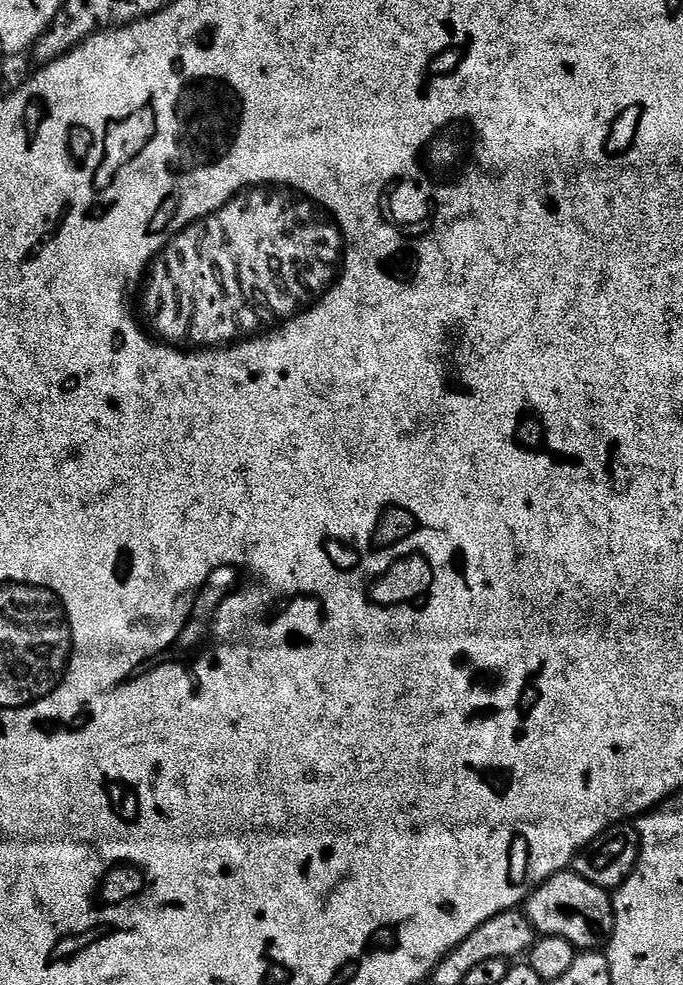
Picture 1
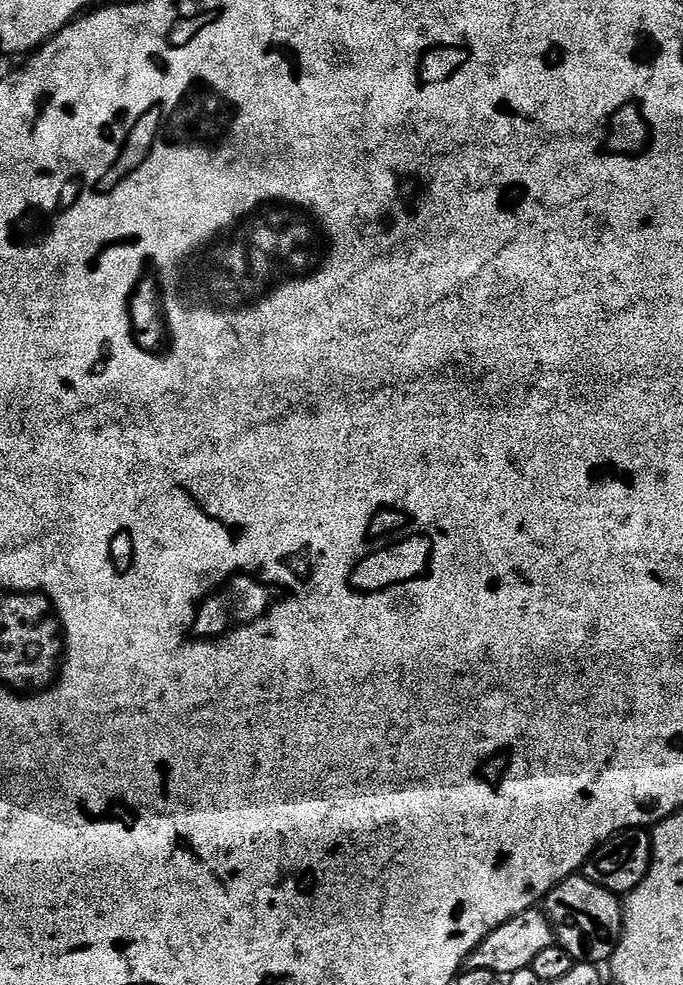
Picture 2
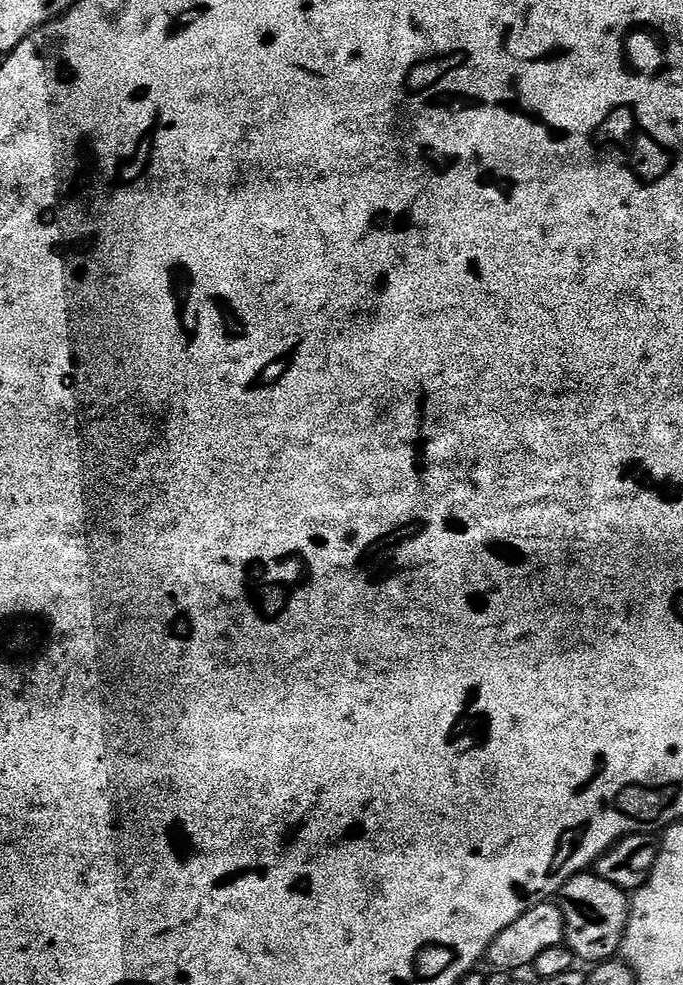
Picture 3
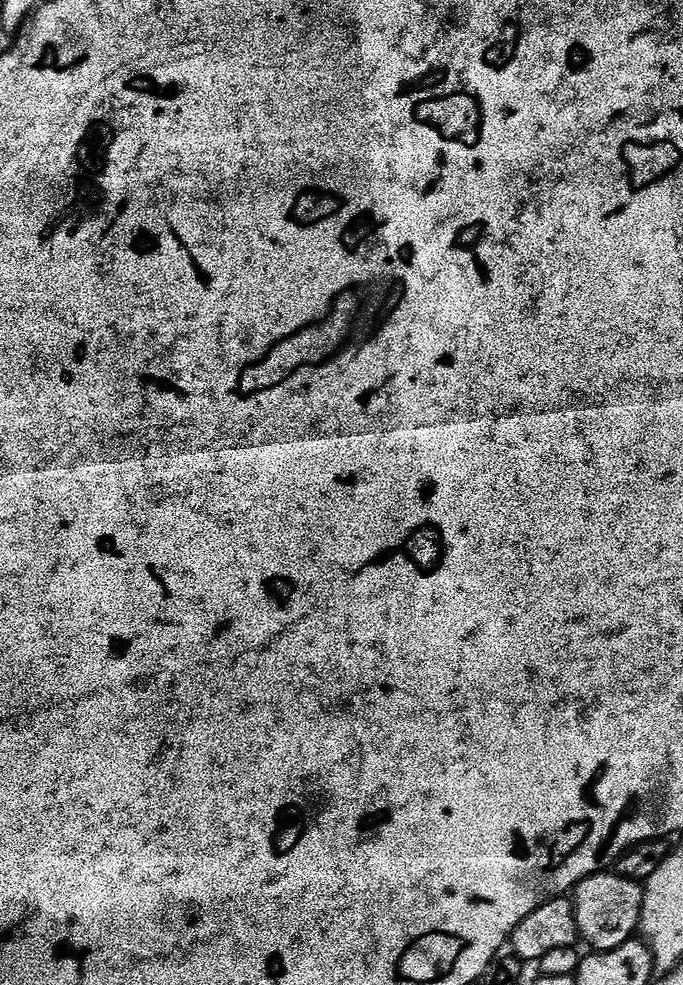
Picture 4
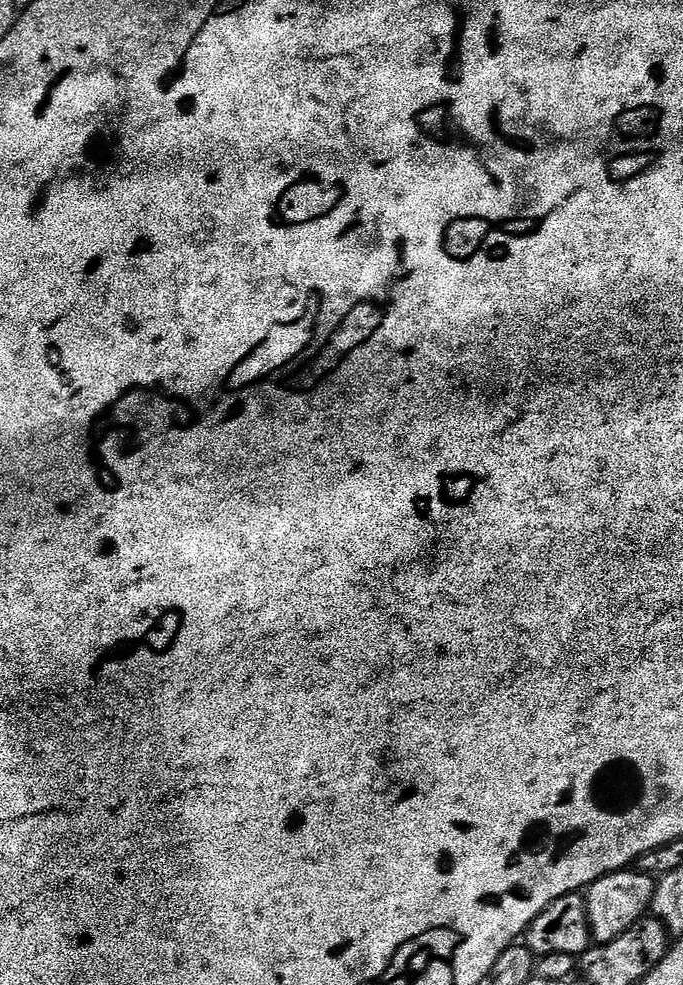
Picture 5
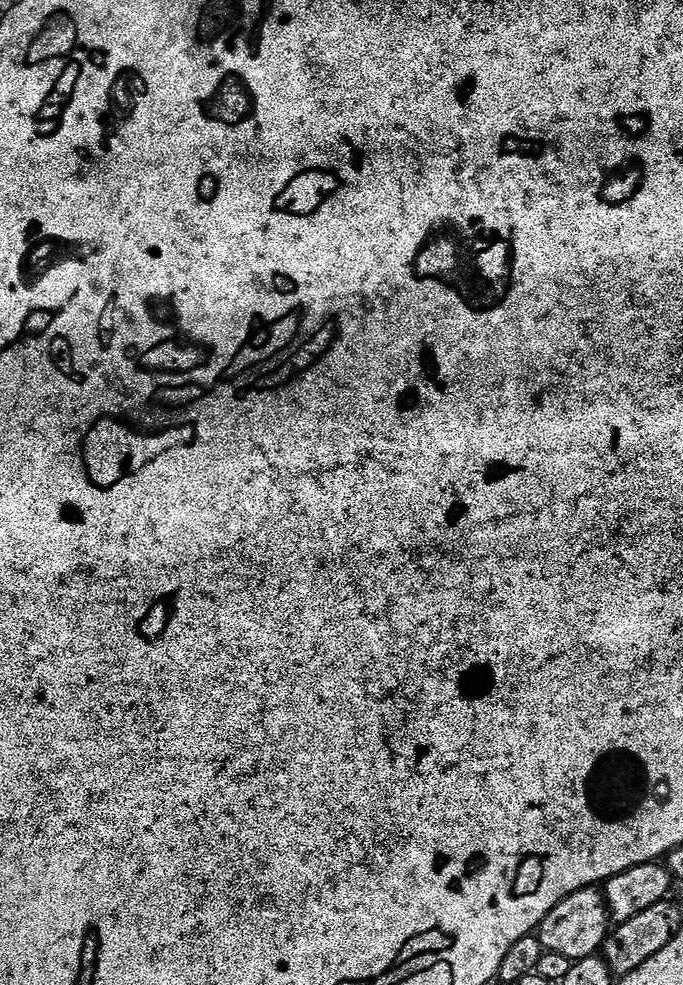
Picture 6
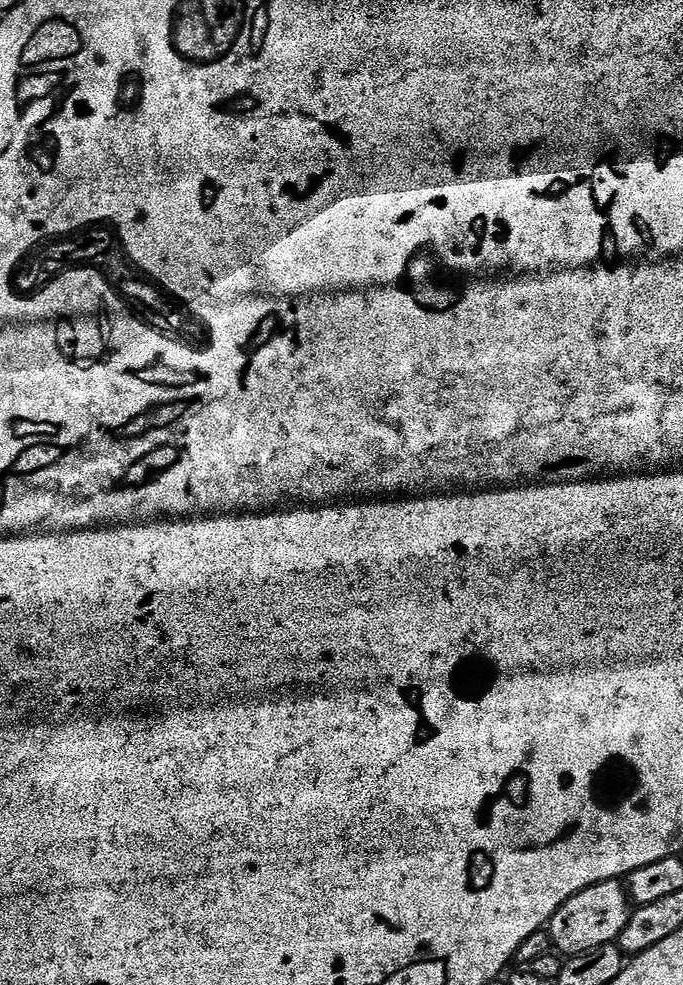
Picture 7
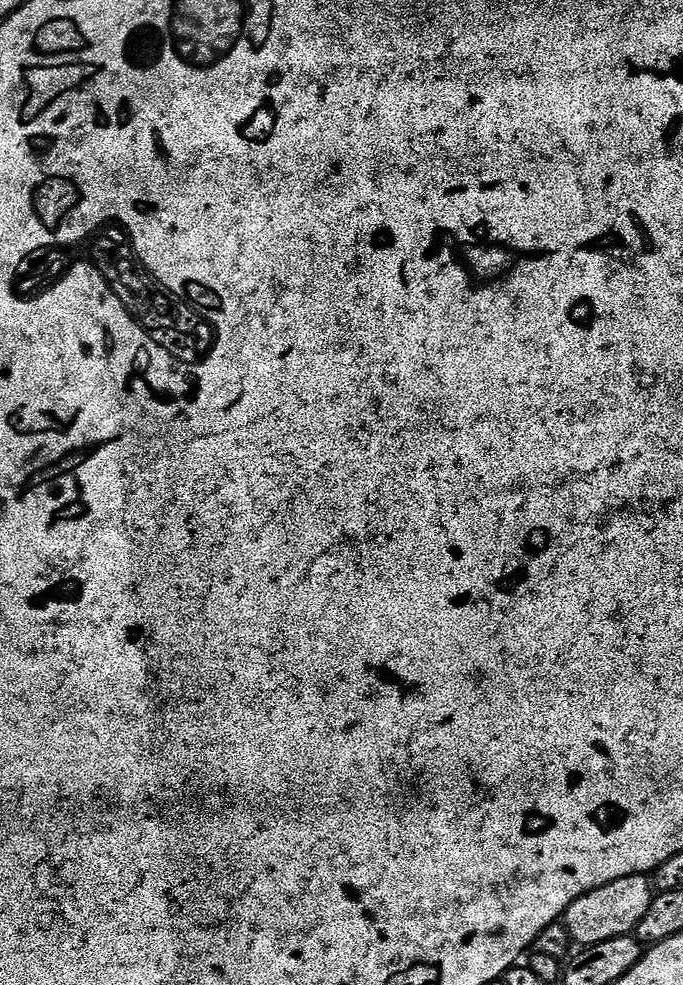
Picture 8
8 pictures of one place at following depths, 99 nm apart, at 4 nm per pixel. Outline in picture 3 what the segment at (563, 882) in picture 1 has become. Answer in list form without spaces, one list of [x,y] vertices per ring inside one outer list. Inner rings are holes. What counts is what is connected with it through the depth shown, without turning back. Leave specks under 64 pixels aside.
[[[592,870],[571,876],[560,887],[558,903],[564,919],[564,939],[577,961],[589,960],[589,965],[595,966],[621,951],[630,907],[629,893],[622,889],[620,884],[606,882]]]

